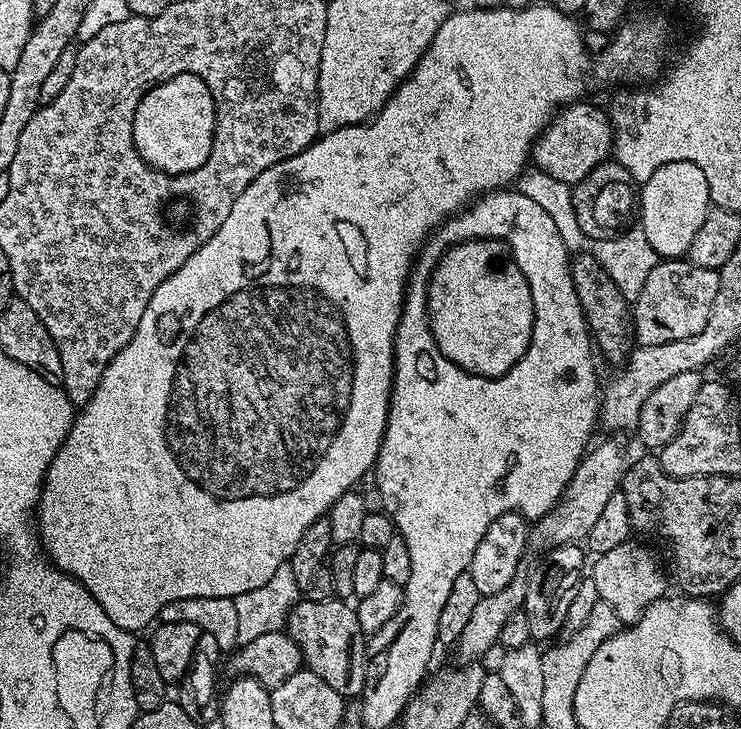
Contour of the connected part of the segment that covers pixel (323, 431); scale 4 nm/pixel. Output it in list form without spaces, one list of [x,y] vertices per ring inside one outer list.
[[[547,2],[529,3],[527,8],[478,8],[469,6],[465,12],[453,11],[438,26],[438,34],[430,42],[430,46],[422,54],[422,58],[416,64],[416,69],[408,75],[407,80],[394,89],[392,97],[382,106],[382,110],[376,113],[371,120],[363,124],[351,124],[345,128],[336,128],[332,132],[324,132],[306,150],[270,166],[270,170],[262,170],[242,194],[238,194],[238,202],[234,202],[234,207],[230,210],[230,215],[226,217],[226,222],[214,230],[214,234],[203,244],[197,252],[190,254],[158,290],[154,290],[154,298],[146,306],[146,311],[142,313],[142,322],[138,322],[138,330],[122,350],[108,363],[94,394],[75,413],[72,425],[68,431],[68,436],[62,442],[58,454],[50,462],[50,466],[44,475],[44,486],[40,489],[40,502],[34,513],[35,523],[38,525],[38,536],[46,549],[46,555],[53,565],[61,568],[67,576],[72,576],[90,590],[90,594],[106,610],[110,622],[118,626],[124,632],[133,634],[139,633],[139,628],[147,629],[159,617],[162,606],[170,606],[170,602],[181,600],[182,598],[226,598],[235,597],[238,594],[246,594],[246,590],[254,590],[262,586],[273,576],[274,570],[278,566],[289,563],[294,554],[294,550],[301,540],[302,534],[310,530],[314,521],[321,519],[332,507],[342,494],[353,491],[357,487],[356,483],[364,475],[373,471],[378,450],[382,446],[382,438],[386,430],[388,421],[388,407],[392,401],[392,375],[394,374],[394,338],[398,330],[400,315],[404,309],[406,299],[406,289],[408,287],[408,277],[412,275],[412,266],[420,249],[424,246],[424,241],[444,223],[445,220],[456,215],[465,206],[471,205],[477,199],[478,194],[491,192],[493,190],[504,190],[511,182],[519,181],[521,172],[529,167],[532,155],[532,146],[540,133],[548,127],[553,116],[556,115],[561,106],[577,103],[581,99],[580,88],[588,84],[588,75],[592,72],[592,56],[588,53],[588,48],[584,45],[584,36],[580,33],[580,28],[575,24],[573,17],[567,12],[559,12],[556,8],[551,8]]]

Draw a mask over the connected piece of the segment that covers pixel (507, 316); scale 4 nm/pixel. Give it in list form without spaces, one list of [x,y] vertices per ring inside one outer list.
[[[468,240],[453,245],[436,265],[428,283],[428,320],[435,344],[446,358],[474,376],[496,379],[508,373],[529,348],[533,336],[533,299],[529,283],[512,261],[504,241]]]

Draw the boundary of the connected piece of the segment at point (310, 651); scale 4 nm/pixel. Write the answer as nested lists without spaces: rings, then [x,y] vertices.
[[[340,598],[328,601],[297,600],[290,610],[286,631],[289,638],[300,648],[307,671],[318,674],[322,682],[345,698],[359,697],[364,691],[368,654],[366,637],[358,626],[355,607]]]

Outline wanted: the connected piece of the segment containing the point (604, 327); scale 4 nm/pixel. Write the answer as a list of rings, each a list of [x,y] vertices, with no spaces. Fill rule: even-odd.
[[[576,254],[570,260],[570,278],[574,278],[574,294],[578,294],[578,302],[584,311],[589,333],[595,347],[615,366],[623,365],[634,347],[632,331],[632,309],[630,302],[618,290],[614,278],[606,274],[602,262],[591,254]]]

